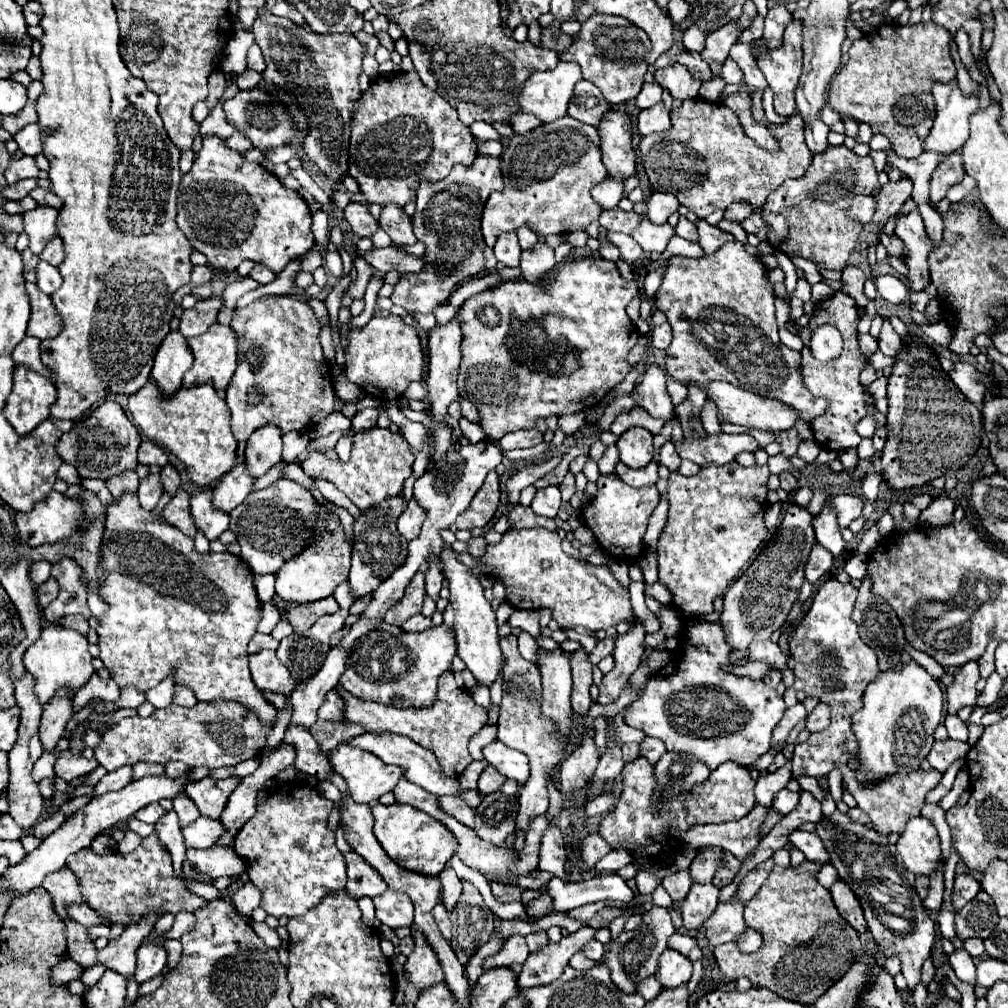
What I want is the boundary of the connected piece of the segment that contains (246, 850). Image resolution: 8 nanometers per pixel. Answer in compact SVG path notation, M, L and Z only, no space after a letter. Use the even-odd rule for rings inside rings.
M288 782L278 784L276 788L268 790L264 802L258 802L256 814L238 830L232 848L242 856L248 858L248 878L254 886L262 892L262 908L280 918L280 916L302 916L312 906L316 906L326 894L334 894L336 890L344 888L346 878L346 862L342 852L336 848L334 832L328 828L328 816L332 810L332 802L324 798L318 788L312 788L304 782Z

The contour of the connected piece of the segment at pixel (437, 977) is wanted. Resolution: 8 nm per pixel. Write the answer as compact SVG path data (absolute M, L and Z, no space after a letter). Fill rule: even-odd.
M410 926L410 936L414 940L414 950L408 956L408 962L404 964L406 978L418 988L424 990L432 984L438 984L444 980L444 972L440 970L440 962L436 958L436 952L432 946L428 946L428 940L416 930L416 926Z

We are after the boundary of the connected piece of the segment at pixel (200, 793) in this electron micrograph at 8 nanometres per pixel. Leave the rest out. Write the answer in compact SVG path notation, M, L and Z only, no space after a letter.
M202 778L200 782L188 784L184 792L198 806L202 816L216 820L216 818L220 818L226 802L228 802L228 794L232 794L236 784L240 784L240 778L226 778L226 780Z

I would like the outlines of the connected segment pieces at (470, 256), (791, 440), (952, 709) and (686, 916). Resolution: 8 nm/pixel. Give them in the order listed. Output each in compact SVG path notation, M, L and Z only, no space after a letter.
M478 156L476 162L472 162L470 168L458 164L446 178L438 180L438 182L422 182L420 190L416 194L416 212L412 216L412 226L414 226L414 234L420 242L426 244L426 266L422 272L418 274L402 274L398 284L394 286L392 292L392 302L402 306L404 310L408 310L410 314L422 312L422 314L430 314L436 306L446 304L448 296L452 294L452 290L456 286L460 286L464 280L478 276L484 270L484 238L480 232L480 218L482 218L482 210L484 204L488 200L488 196L494 190L502 190L502 172L500 172L500 160L498 158L482 158Z
M796 428L784 430L784 432L778 434L778 444L782 446L782 454L786 454L786 456L790 456L790 458L796 454L800 442L802 442L802 438L800 438L800 434L798 434Z
M968 662L966 666L960 666L954 672L952 684L946 688L946 700L948 700L948 714L956 714L964 706L976 704L976 682L980 680L978 662Z
M692 884L680 910L686 930L696 930L718 906L718 888L714 884Z

